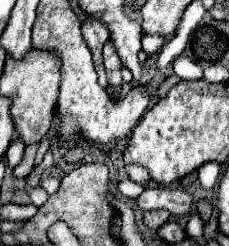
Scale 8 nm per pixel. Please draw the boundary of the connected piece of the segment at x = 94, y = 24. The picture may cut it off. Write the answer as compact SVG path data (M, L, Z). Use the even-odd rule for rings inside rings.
M91 17L85 19L85 23L81 25L83 31L83 39L89 45L91 53L93 53L93 63L95 63L95 71L98 75L98 83L104 89L108 86L107 76L103 71L103 57L101 57L101 49L109 39L109 31L105 29L105 25L101 25L101 21L91 21Z

